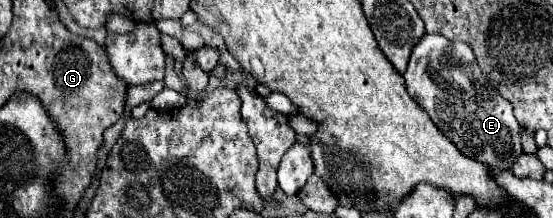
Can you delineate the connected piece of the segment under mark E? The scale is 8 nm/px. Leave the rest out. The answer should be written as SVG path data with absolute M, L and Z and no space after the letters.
M425 34L411 52L403 78L409 96L465 156L493 170L507 170L523 154L519 122L513 116L511 102L485 78L467 44L447 40L441 34Z

